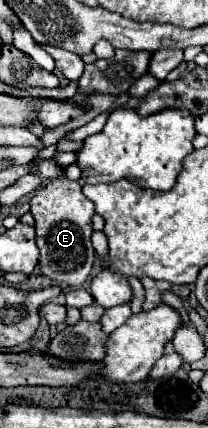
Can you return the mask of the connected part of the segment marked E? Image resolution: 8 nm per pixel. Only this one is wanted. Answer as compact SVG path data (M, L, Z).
M66 177L54 179L40 189L36 189L30 199L30 213L34 217L36 245L40 249L40 273L60 285L80 287L88 279L94 263L94 247L90 243L92 235L92 215L94 203L82 193L78 181L68 181Z

